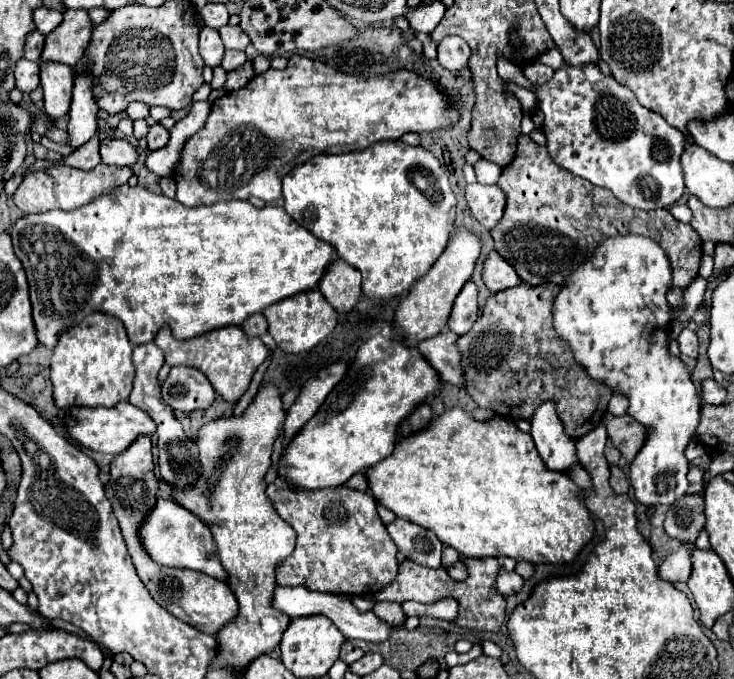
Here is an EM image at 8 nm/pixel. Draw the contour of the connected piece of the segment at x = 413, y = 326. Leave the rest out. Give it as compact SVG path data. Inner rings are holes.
M468 227L454 229L446 251L438 257L438 261L430 267L430 271L414 283L414 287L408 293L408 297L400 301L398 311L396 311L394 339L396 339L396 335L406 335L408 337L406 345L412 347L422 339L428 339L428 337L434 337L434 335L440 333L440 329L448 323L454 299L458 297L458 293L462 291L464 283L474 273L474 267L476 267L476 261L480 257L480 251L482 251L482 243Z

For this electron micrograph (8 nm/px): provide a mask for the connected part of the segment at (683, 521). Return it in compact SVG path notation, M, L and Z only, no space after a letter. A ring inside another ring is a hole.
M684 495L676 501L666 513L664 529L670 537L680 541L694 541L698 531L704 527L704 497L702 495Z

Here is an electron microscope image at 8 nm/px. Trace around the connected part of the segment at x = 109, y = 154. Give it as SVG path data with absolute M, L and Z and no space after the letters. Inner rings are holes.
M104 137L100 141L100 155L102 155L102 163L108 165L130 165L130 155L132 161L136 161L136 149L120 137ZM132 151L132 153L130 153Z

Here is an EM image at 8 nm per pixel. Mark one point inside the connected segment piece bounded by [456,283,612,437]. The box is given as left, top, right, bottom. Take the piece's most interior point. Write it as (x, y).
(513, 358)

